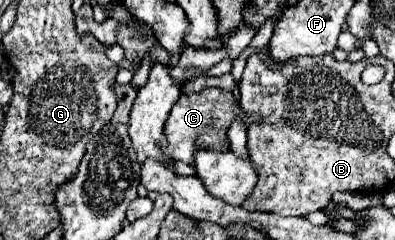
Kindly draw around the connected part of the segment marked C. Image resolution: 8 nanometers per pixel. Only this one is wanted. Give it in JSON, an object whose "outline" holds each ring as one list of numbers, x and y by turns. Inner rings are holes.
{"outline":[[203,89,199,93,181,93,177,103,171,109,171,117,167,119,167,147,163,151,167,157,194,164,195,149,211,149,211,151,225,151,231,149,227,129,229,125,239,119,245,127,263,121,259,115,247,115,235,101,231,91,225,89]]}

